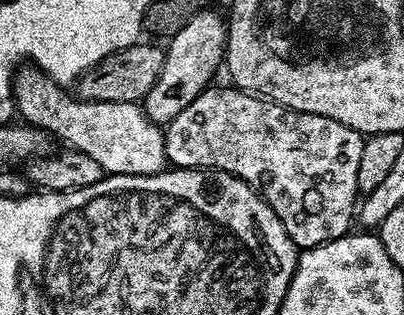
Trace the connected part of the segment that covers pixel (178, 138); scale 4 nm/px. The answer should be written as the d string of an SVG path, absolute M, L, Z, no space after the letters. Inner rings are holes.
M235 85L216 86L209 86L208 90L194 97L194 101L190 101L190 105L186 105L186 109L163 128L167 162L173 168L226 171L250 184L280 218L297 248L317 247L349 234L351 227L348 226L352 223L358 199L358 163L365 136L330 117L295 111L272 99L241 91Z

